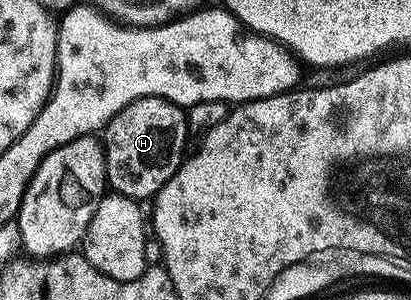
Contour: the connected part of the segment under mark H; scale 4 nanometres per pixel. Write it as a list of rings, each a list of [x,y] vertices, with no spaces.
[[[158,97],[139,99],[122,108],[102,132],[107,186],[137,201],[156,196],[186,158],[187,120],[185,108]]]

